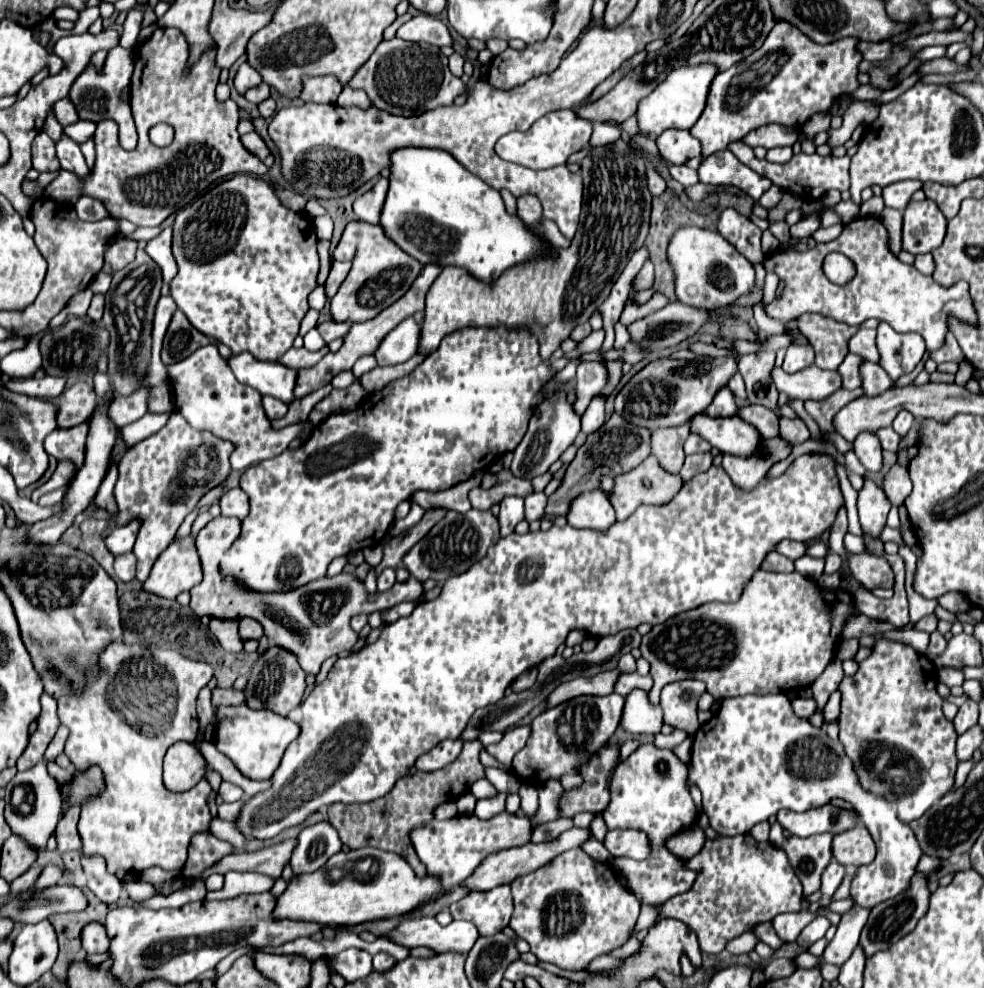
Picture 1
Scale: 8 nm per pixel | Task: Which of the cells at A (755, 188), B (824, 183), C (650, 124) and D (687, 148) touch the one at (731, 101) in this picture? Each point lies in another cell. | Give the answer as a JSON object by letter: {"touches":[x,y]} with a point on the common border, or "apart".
{"A":{"touches":[715,152]},"B":{"touches":[732,142]},"C":{"touches":[705,101]},"D":{"touches":[699,142]}}

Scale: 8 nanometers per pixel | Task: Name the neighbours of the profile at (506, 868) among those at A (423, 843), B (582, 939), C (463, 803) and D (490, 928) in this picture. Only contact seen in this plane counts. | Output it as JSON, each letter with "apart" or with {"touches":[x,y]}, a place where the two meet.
{"A":{"touches":[491,855]},"B":{"touches":[544,864]},"C":"apart","D":{"touches":[491,888]}}

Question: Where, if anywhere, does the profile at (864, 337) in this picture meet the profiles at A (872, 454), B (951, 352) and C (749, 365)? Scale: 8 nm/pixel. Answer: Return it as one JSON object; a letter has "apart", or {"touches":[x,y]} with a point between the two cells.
{"A":"apart","B":"apart","C":"apart"}

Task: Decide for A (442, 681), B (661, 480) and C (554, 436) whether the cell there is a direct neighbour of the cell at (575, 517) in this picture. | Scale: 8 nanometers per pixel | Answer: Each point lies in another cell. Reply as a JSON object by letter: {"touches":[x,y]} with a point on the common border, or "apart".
{"A":{"touches":[591,528]},"B":{"touches":[613,508]},"C":"apart"}

